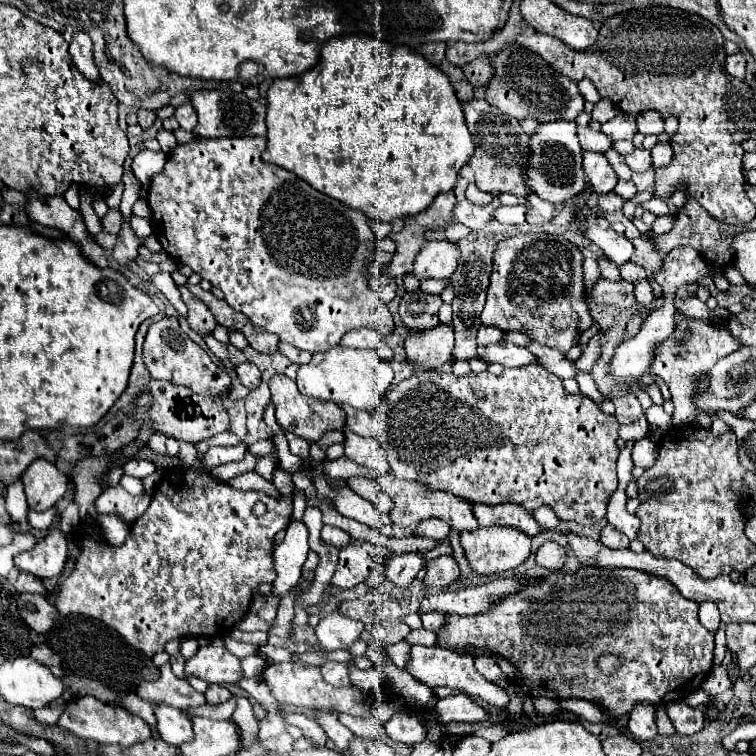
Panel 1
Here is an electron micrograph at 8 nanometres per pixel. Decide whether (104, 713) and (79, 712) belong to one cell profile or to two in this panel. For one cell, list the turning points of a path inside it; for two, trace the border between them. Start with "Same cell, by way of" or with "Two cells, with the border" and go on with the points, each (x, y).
Same cell, by way of (91, 717)

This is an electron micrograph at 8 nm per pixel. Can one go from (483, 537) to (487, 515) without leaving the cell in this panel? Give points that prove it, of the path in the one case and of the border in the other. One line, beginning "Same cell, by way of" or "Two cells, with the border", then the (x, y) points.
Two cells, with the border (479, 527), (488, 527), (493, 525), (509, 526), (513, 527), (513, 529), (521, 530), (521, 533), (526, 533), (531, 538)

